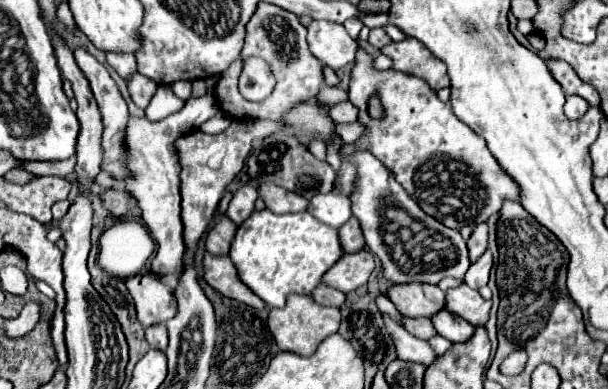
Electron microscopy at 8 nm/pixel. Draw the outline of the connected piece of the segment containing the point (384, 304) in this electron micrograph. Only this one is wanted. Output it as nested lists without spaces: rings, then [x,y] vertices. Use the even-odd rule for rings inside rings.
[[[379,295],[376,299],[376,304],[382,313],[388,314],[391,318],[394,318],[396,322],[403,326],[403,316],[398,312],[388,297]]]

